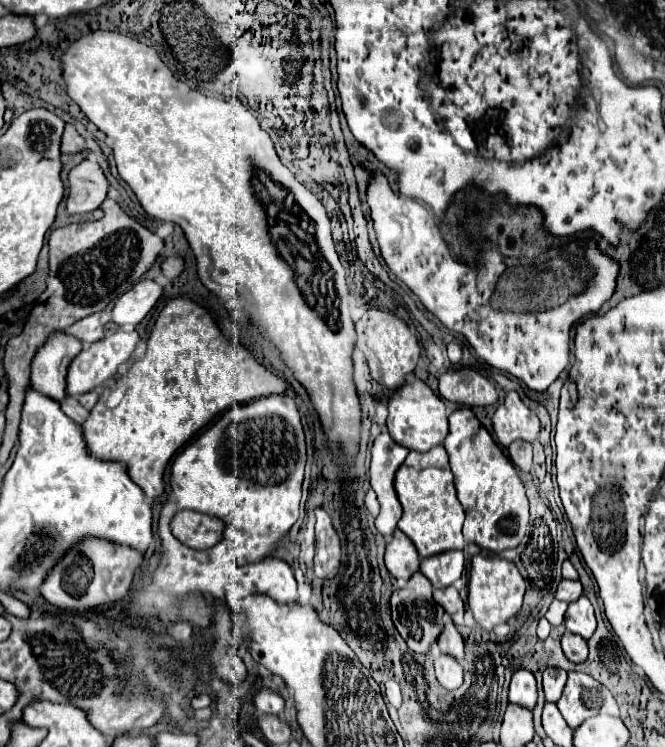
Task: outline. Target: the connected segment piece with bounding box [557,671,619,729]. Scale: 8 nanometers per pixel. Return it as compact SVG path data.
M575 671L569 673L563 697L557 701L557 707L571 729L577 729L585 719L599 713L619 717L619 707L609 689L593 677Z

